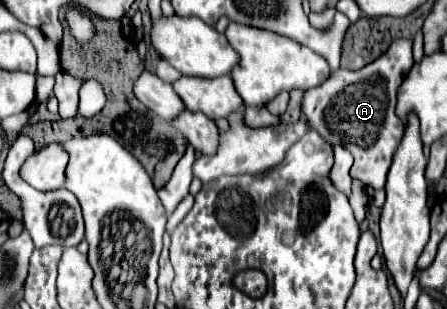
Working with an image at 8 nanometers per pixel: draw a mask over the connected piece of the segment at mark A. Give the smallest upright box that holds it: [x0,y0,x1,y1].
[302,37,414,189]

